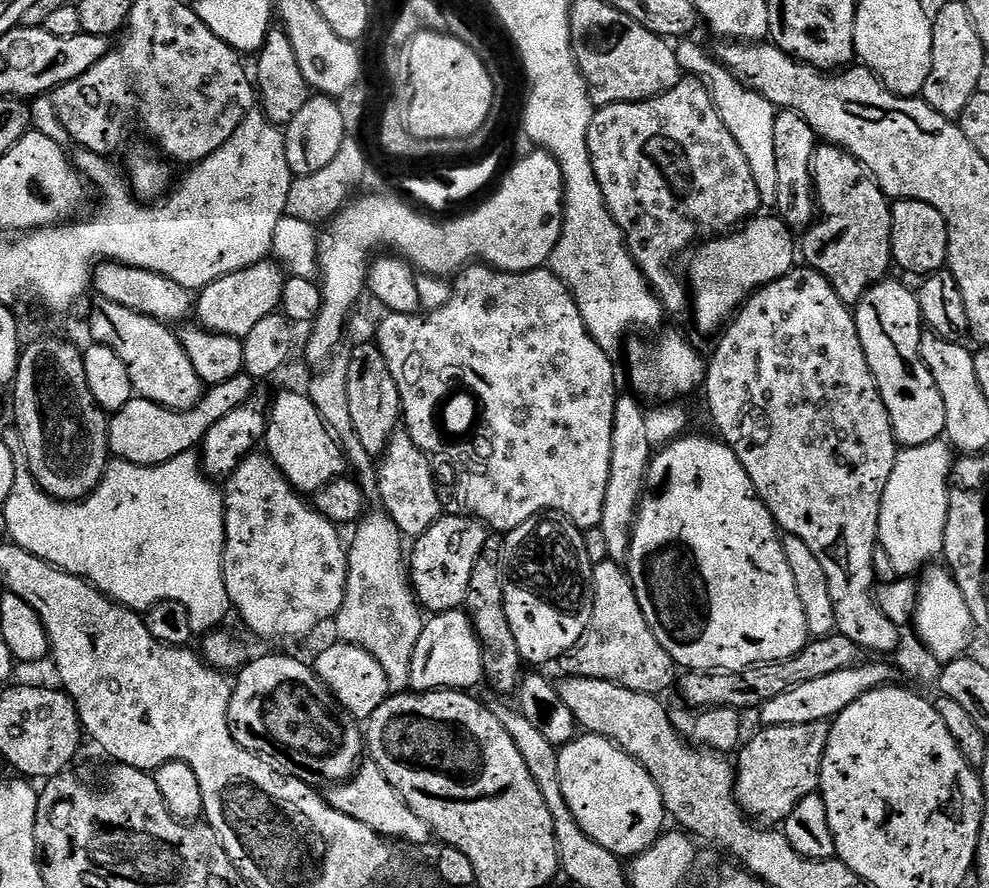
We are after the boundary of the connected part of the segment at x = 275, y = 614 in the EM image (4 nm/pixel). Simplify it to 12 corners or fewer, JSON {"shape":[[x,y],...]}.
{"shape":[[271,455],[223,485],[224,581],[264,640],[344,605],[341,529]]}

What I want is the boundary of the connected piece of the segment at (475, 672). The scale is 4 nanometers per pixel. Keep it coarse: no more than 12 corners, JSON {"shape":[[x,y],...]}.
{"shape":[[467,611],[437,612],[414,646],[417,692],[472,690],[482,646]]}

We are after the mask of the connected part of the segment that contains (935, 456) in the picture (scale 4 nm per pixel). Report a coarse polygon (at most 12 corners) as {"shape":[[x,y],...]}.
{"shape":[[954,449],[897,451],[878,537],[897,577],[944,551]]}

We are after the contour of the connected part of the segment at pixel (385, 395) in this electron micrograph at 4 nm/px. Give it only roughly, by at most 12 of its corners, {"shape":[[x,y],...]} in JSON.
{"shape":[[368,340],[348,357],[350,418],[378,458],[402,418],[397,383]]}

